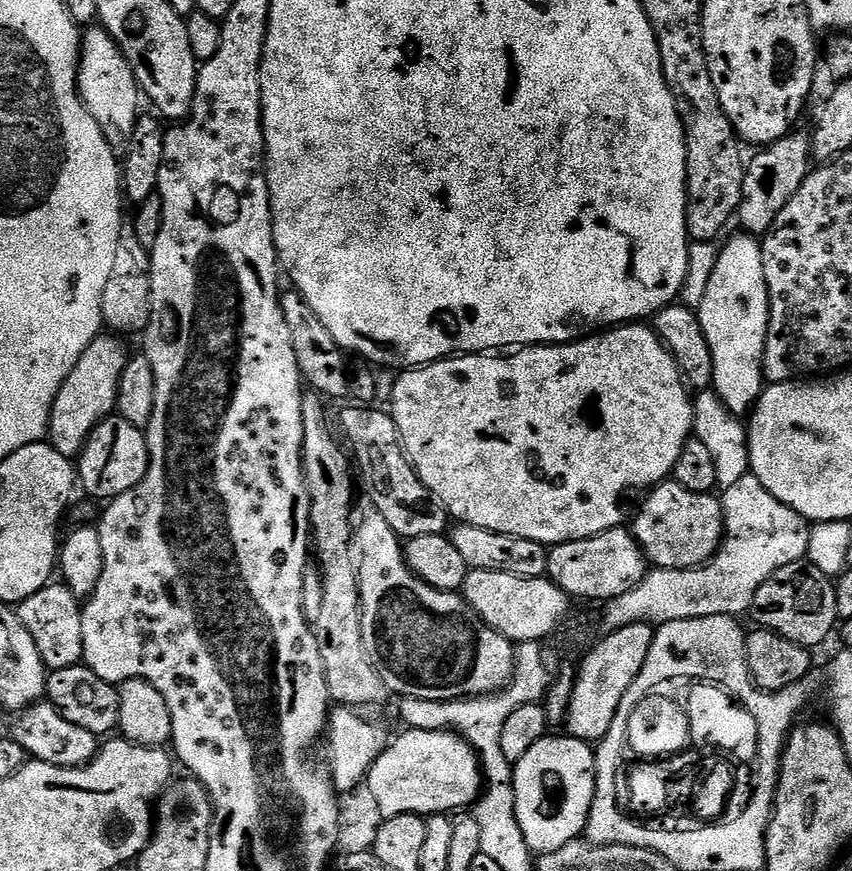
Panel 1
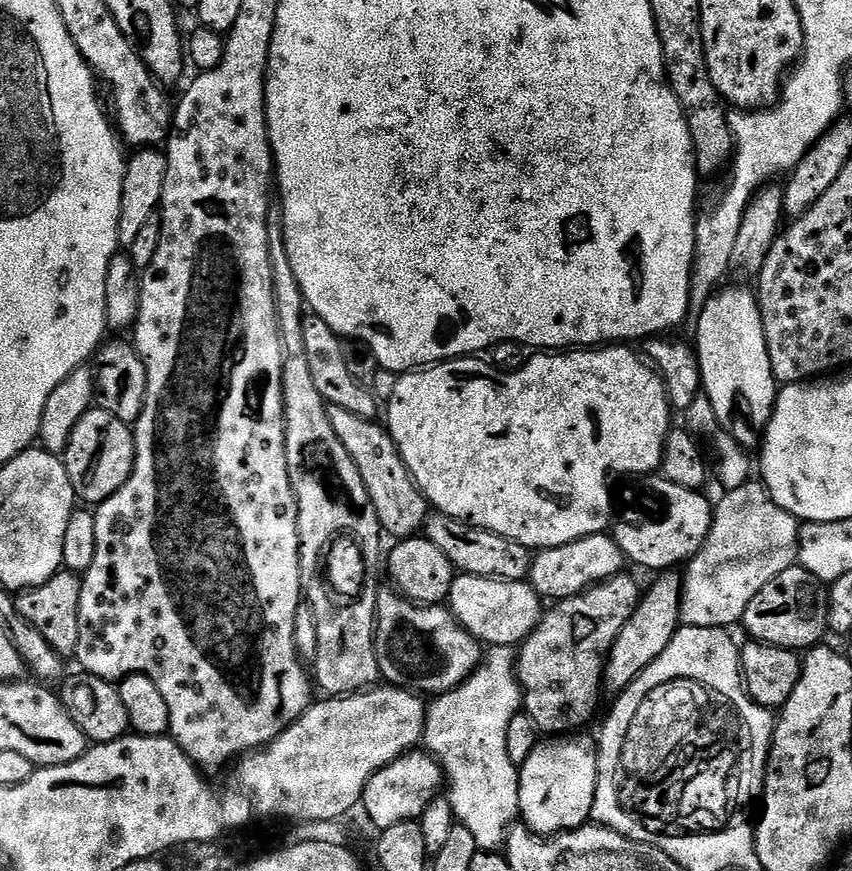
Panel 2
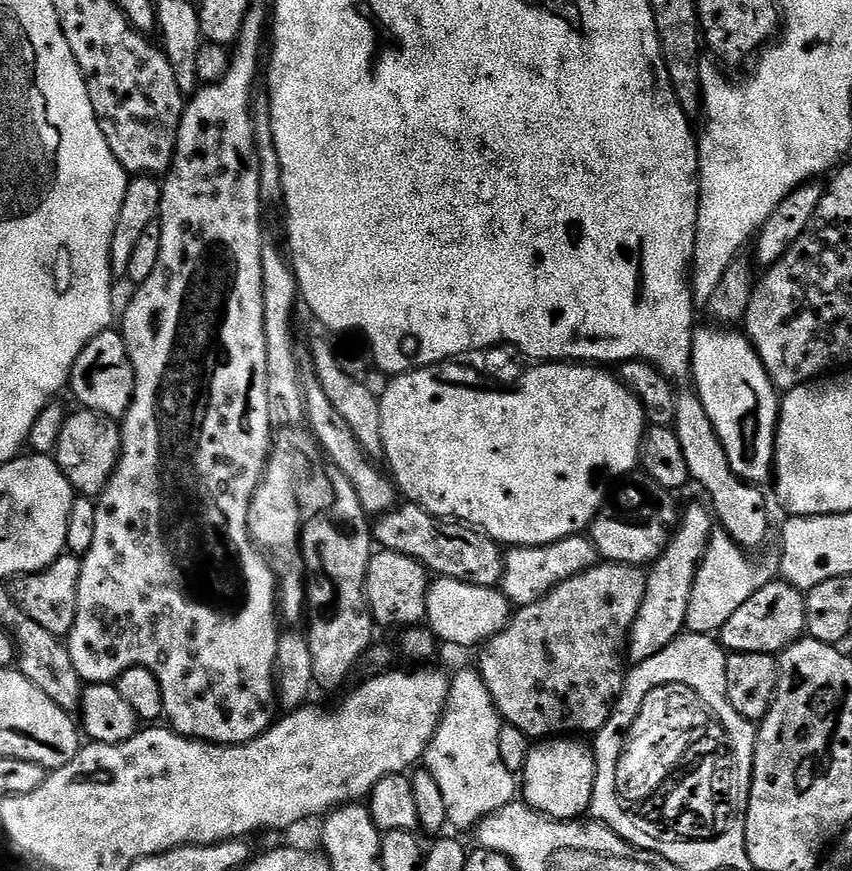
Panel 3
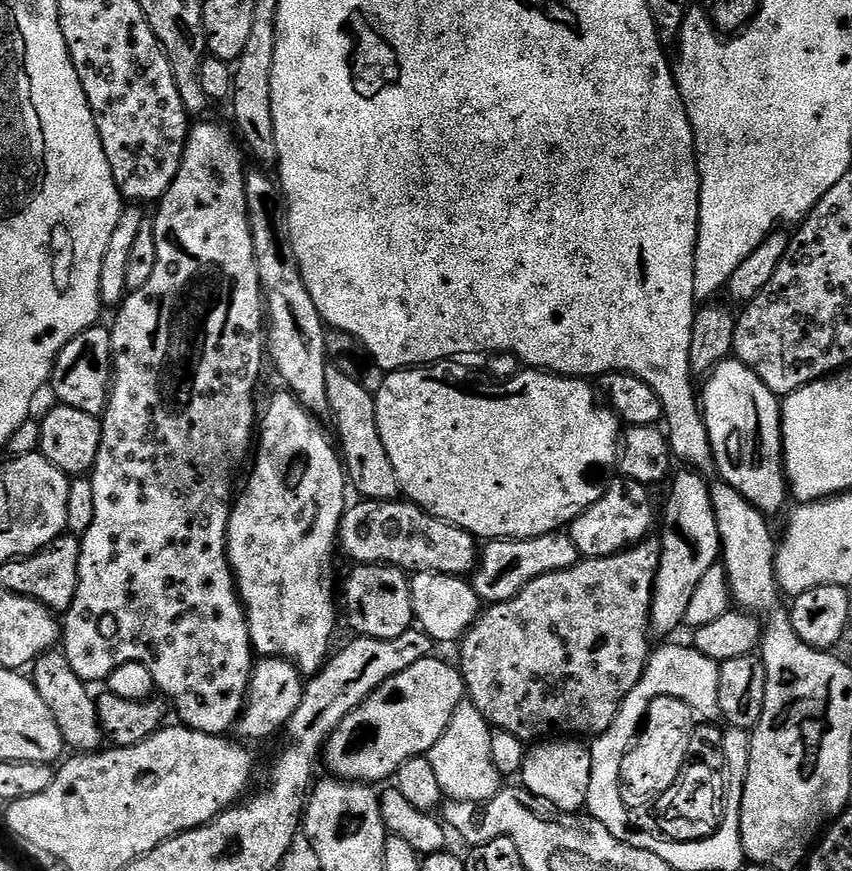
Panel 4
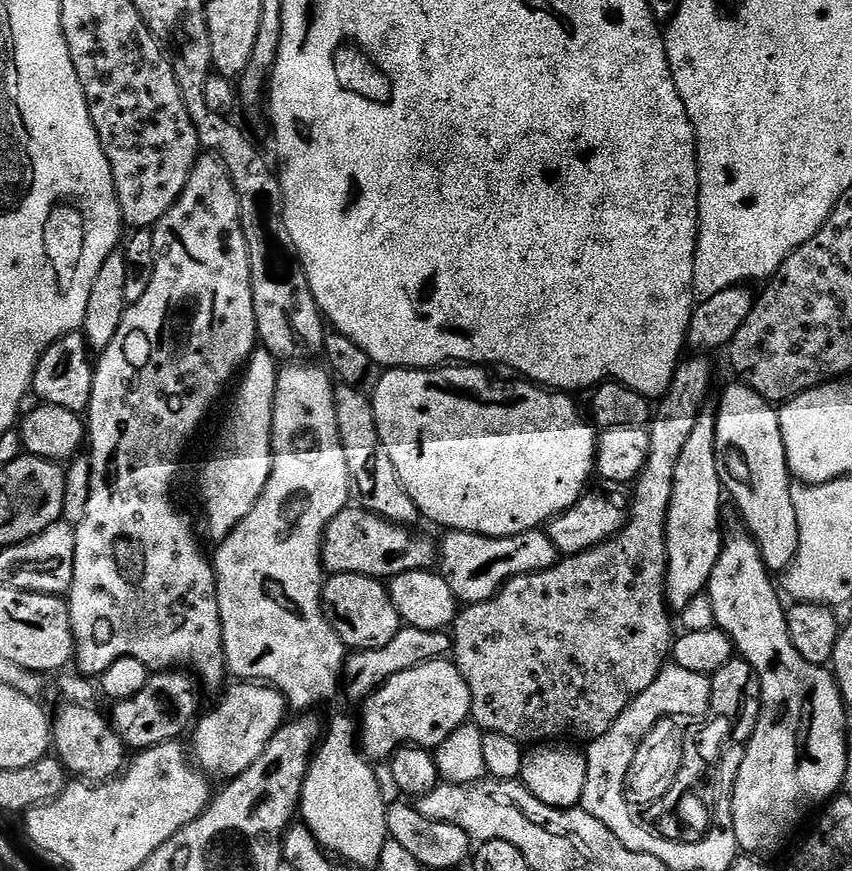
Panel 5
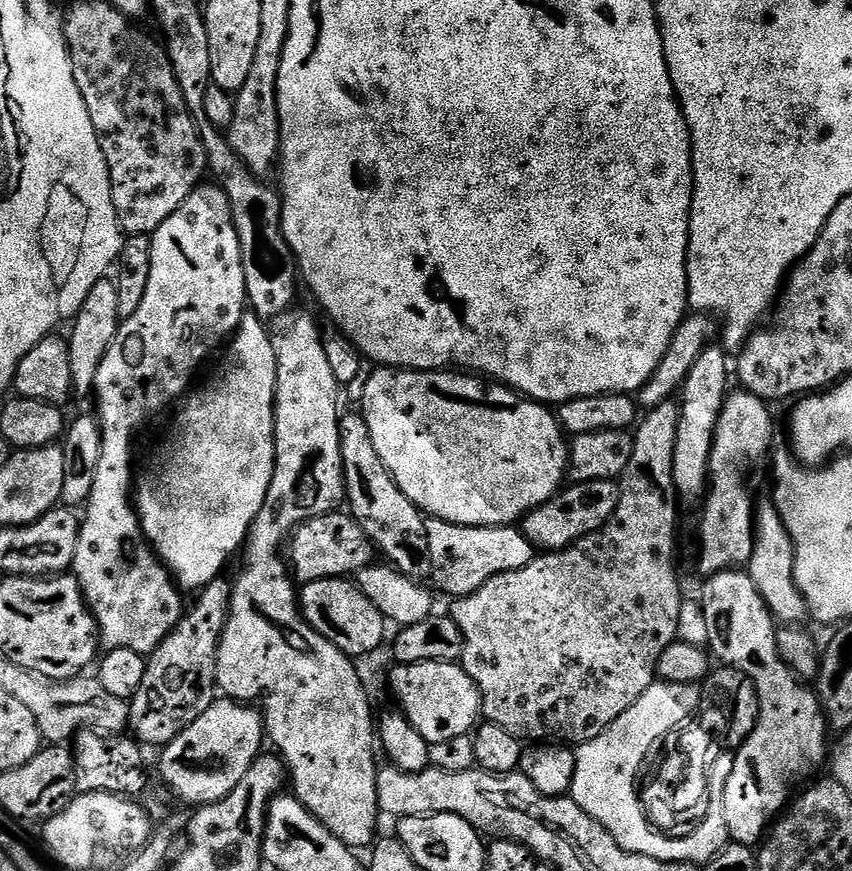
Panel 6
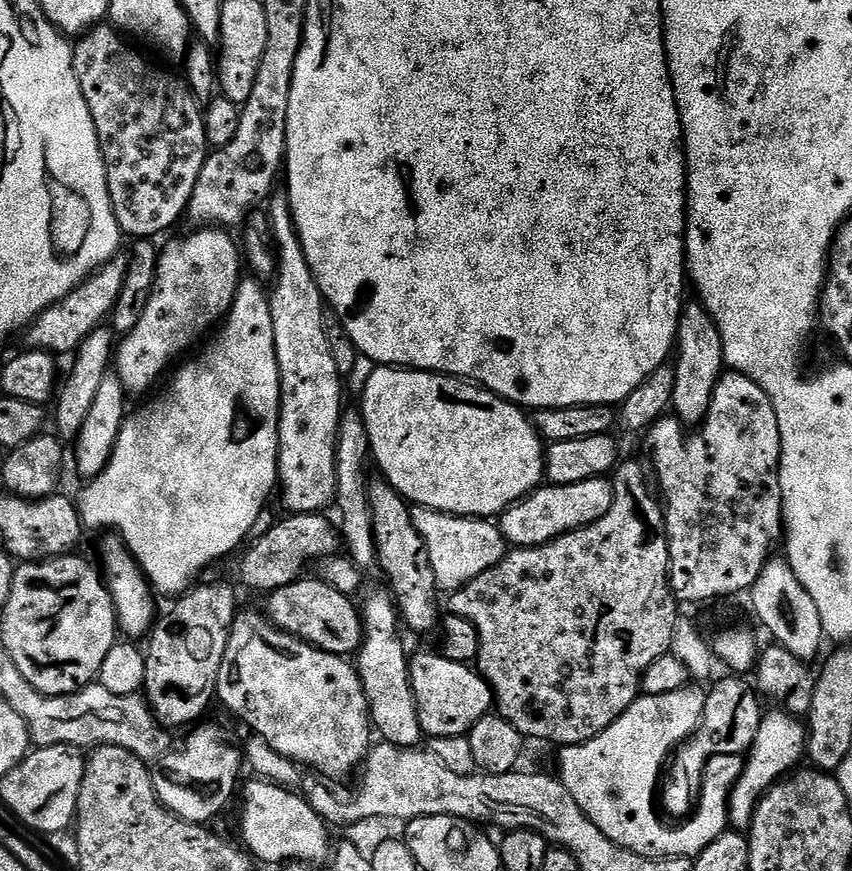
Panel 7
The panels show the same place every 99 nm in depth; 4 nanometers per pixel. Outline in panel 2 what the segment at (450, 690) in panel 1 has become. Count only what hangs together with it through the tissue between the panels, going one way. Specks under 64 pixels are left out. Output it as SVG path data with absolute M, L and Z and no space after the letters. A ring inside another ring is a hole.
M380 590L376 594L376 657L378 670L385 685L404 688L408 692L423 694L425 697L443 697L480 667L482 645L457 623L447 607L413 604L395 590Z

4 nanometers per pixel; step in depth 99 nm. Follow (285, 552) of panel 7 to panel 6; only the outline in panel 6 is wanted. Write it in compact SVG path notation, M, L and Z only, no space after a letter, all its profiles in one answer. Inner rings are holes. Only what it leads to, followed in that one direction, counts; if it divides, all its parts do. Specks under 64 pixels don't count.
M344 510L327 512L325 516L316 516L300 525L292 533L291 548L290 568L301 585L315 580L335 580L345 574L355 574L361 568L367 568L374 560L372 541L360 529L359 522L353 520Z

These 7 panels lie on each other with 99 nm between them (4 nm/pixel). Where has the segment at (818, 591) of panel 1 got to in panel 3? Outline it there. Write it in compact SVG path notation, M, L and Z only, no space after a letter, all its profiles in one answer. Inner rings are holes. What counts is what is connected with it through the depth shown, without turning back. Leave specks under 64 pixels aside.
M773 578L756 591L754 598L742 602L742 606L730 614L730 622L718 633L720 643L729 653L779 654L805 635L805 593L792 584L795 583L784 578Z

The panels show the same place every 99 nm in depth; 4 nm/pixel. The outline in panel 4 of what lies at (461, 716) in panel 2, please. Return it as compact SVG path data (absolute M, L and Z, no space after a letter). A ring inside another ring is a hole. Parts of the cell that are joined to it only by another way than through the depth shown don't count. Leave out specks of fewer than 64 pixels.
M461 702L458 710L454 710L454 718L450 718L450 726L434 742L428 751L430 766L434 766L434 774L438 777L438 786L442 786L445 797L452 802L468 802L483 806L493 800L502 787L500 771L494 766L494 758L490 758L490 742L493 727L470 702Z

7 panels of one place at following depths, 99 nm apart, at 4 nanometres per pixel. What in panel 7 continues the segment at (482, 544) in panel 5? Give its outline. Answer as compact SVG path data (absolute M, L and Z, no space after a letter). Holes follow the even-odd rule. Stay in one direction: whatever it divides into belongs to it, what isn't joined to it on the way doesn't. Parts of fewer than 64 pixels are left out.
M412 508L414 530L422 534L426 542L426 554L430 554L430 566L434 566L434 582L441 593L451 594L466 586L478 574L486 574L506 554L506 541L499 527L491 519L475 516L451 516L448 512L436 512L433 508Z

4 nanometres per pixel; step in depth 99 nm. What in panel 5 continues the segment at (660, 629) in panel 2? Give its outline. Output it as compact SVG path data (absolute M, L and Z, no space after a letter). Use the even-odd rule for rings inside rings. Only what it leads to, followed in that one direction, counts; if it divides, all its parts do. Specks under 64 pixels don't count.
M704 410L694 422L690 438L686 438L686 448L674 470L674 494L670 494L666 522L668 573L664 593L673 613L684 612L694 598L705 595L722 547L720 496L724 495L716 461L716 413Z

